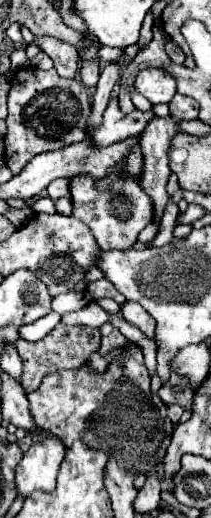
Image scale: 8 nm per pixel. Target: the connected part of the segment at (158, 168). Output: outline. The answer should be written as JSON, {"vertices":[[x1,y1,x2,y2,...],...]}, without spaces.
{"vertices":[[152,116,148,122,148,128,140,134,140,146,144,152,144,172,140,176,140,186,144,186,144,192,152,198,154,204,154,220,152,224,160,224,162,212,170,200,166,192,166,182,170,176,168,166,168,148,172,142,172,136,180,132,178,122,172,116,160,118]]}

